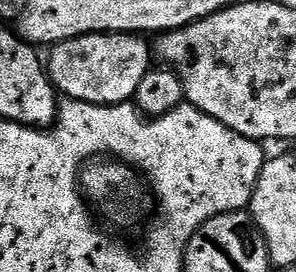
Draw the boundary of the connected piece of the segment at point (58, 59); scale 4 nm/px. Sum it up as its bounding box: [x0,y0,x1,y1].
[47,32,151,104]

